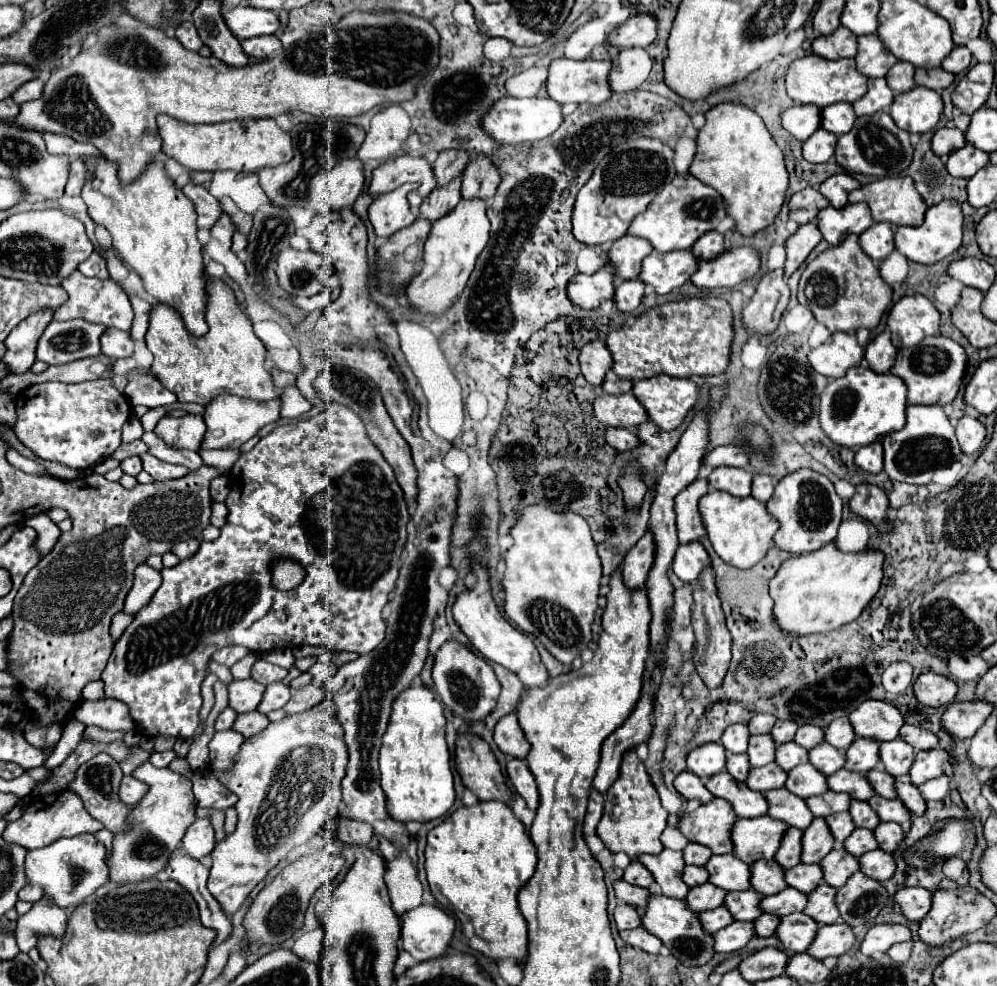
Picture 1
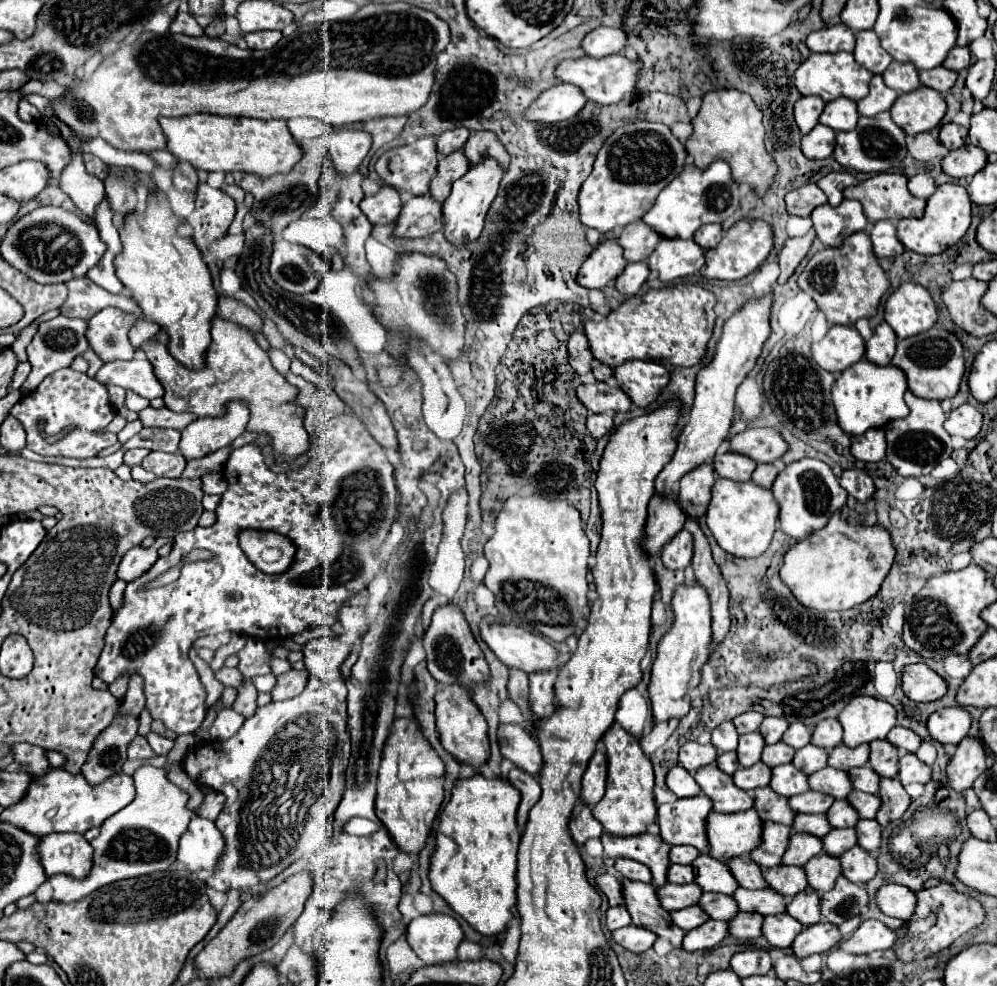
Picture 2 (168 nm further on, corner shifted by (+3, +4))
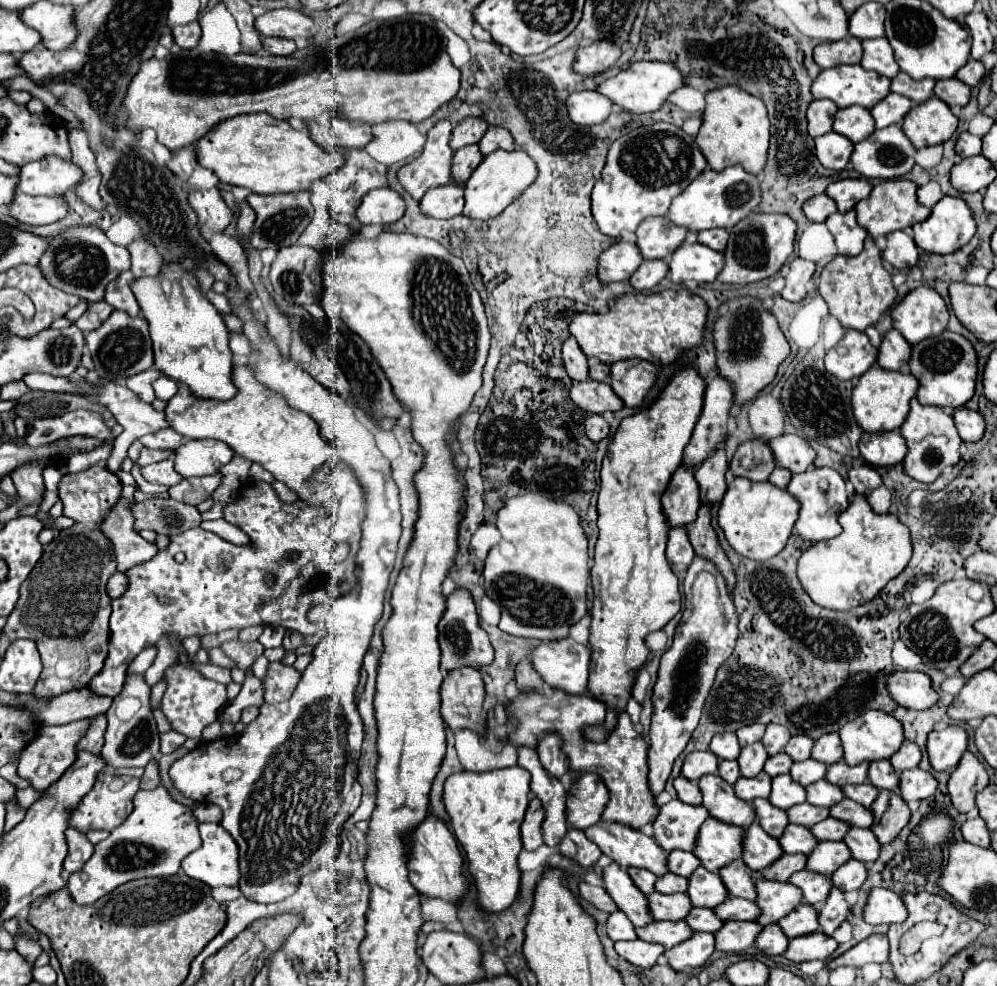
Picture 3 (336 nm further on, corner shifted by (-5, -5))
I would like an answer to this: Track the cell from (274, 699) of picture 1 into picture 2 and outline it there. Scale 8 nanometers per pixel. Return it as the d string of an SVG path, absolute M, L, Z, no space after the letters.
M260 675L260 677L252 677L252 683L256 685L258 693L272 693L272 689L276 687L276 677L270 675Z

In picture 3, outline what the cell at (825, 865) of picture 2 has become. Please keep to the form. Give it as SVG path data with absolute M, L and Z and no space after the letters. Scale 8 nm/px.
M800 870L800 872L792 874L792 878L788 882L798 886L802 890L804 902L808 902L812 906L824 904L824 900L828 898L828 892L832 888L832 882L828 876L822 876L822 874L810 872L810 870Z

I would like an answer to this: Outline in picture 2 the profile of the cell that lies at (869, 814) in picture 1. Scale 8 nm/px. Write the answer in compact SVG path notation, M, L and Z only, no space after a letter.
M846 799L836 801L830 809L828 809L828 821L832 827L856 827L856 821L860 819L858 813L848 805Z

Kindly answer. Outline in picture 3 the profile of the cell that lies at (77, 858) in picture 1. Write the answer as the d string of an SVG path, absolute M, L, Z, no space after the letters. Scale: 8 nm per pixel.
M76 828L66 830L66 840L68 840L68 856L64 860L64 870L68 874L72 874L86 864L86 860L94 852L94 846L88 842L86 834L76 830Z

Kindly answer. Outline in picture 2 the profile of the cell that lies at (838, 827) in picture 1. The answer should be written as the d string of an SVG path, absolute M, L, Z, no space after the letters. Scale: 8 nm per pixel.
M798 813L794 819L794 831L804 831L804 833L812 833L816 837L824 837L828 835L828 831L832 831L832 827L828 825L828 817L824 817L824 813L820 815L804 815Z

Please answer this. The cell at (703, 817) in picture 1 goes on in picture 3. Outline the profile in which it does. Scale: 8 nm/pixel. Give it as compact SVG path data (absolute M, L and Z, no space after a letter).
M680 800L664 804L654 820L654 840L666 852L692 850L702 822L708 818L704 806L690 806Z

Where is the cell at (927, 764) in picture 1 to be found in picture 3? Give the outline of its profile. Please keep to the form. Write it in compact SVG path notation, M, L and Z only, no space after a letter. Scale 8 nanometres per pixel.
M920 768L904 770L902 772L902 800L924 800L930 798L936 792L936 778L930 772L924 772Z

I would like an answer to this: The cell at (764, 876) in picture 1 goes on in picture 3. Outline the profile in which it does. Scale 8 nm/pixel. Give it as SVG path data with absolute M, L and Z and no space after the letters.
M740 858L736 862L730 862L728 866L722 866L718 870L718 876L722 878L722 882L724 882L724 886L726 886L730 896L746 898L746 900L754 900L756 898L754 880L750 876L750 870Z

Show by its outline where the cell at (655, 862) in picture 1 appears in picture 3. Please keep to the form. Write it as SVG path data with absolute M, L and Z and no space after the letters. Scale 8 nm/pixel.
M598 822L598 824L590 826L588 830L584 830L584 834L602 850L602 854L612 858L622 868L630 868L630 866L646 868L646 870L652 870L656 876L662 876L668 872L666 852L660 850L660 846L654 842L654 838L644 836L640 830L632 830L630 826L616 826L616 822Z

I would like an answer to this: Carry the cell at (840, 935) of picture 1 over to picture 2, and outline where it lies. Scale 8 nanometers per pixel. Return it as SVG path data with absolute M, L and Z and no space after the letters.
M820 921L800 931L800 935L792 943L792 951L796 957L804 959L812 953L826 953L842 941L842 933L830 921Z

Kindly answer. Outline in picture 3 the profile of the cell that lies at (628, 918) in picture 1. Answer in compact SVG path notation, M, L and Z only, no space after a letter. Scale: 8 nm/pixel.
M612 912L610 914L610 918L606 922L606 934L614 942L618 942L618 940L634 940L636 938L632 922L622 912Z

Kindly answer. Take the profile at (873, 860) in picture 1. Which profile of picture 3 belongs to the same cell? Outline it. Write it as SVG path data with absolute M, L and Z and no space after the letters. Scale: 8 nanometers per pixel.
M848 860L844 866L840 866L832 876L832 886L840 888L842 892L850 892L850 890L858 890L862 886L862 882L866 880L868 870L862 862L856 860Z

